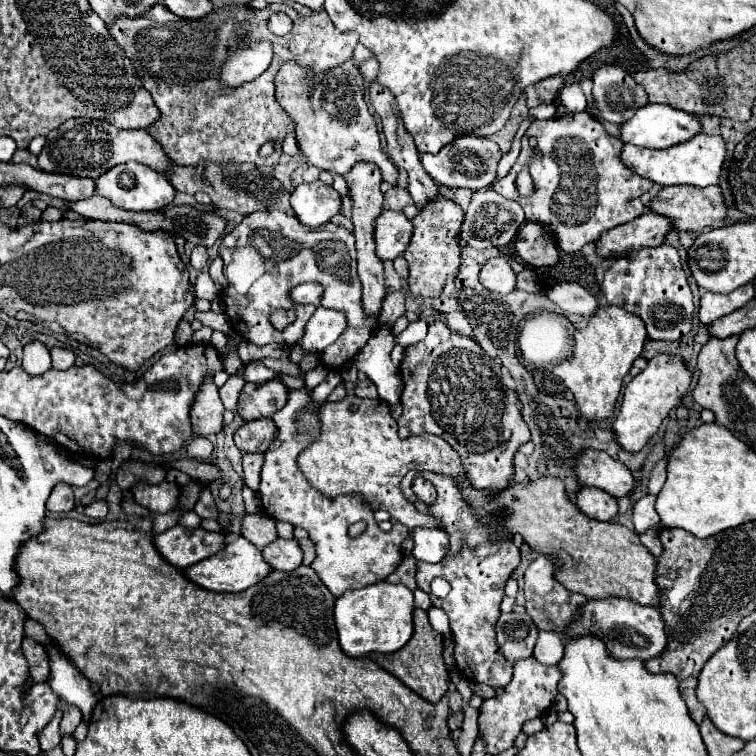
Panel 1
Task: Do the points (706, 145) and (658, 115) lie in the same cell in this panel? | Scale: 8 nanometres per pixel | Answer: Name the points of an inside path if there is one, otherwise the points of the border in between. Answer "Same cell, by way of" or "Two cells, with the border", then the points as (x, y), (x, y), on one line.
Two cells, with the border (623, 144), (633, 144), (642, 148), (664, 149), (674, 147), (676, 144), (686, 143), (686, 140), (693, 139), (695, 135), (703, 133)

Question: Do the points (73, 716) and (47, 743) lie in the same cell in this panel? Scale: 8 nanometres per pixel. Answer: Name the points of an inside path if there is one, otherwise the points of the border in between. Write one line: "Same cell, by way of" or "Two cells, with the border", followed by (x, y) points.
Two cells, with the border (61, 735), (60, 722), (62, 721), (64, 715), (63, 704)

